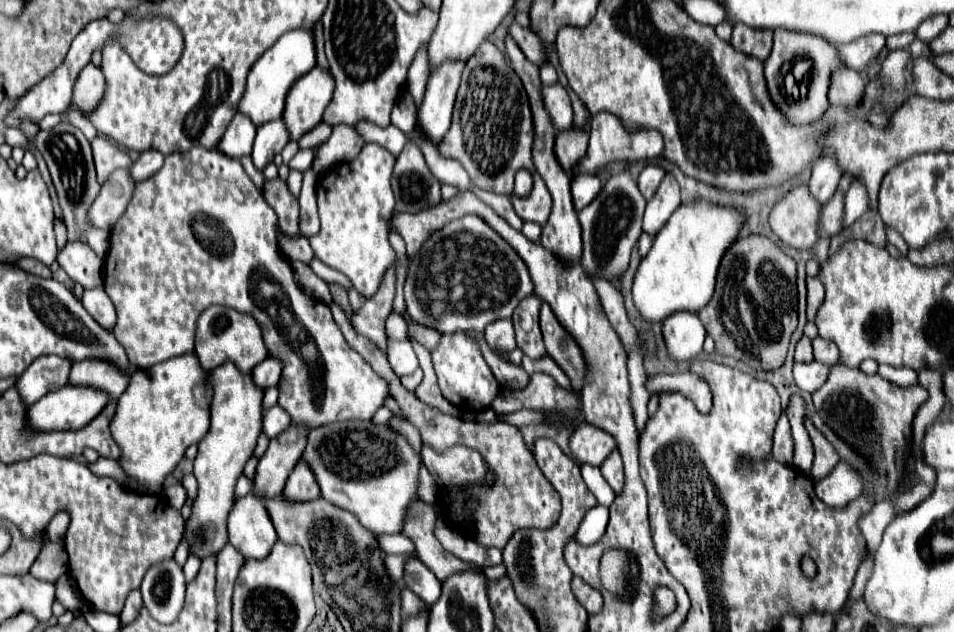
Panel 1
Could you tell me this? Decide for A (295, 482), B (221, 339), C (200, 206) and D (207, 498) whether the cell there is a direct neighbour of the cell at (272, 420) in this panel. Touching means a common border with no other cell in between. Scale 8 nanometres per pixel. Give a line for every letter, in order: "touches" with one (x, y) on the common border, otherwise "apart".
A: apart
B: apart
C: touches (287, 411)
D: touches (261, 422)

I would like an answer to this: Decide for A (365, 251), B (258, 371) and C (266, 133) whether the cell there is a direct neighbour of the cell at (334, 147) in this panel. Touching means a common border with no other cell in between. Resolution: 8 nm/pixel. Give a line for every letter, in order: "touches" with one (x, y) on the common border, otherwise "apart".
A: touches (342, 161)
B: apart
C: apart

